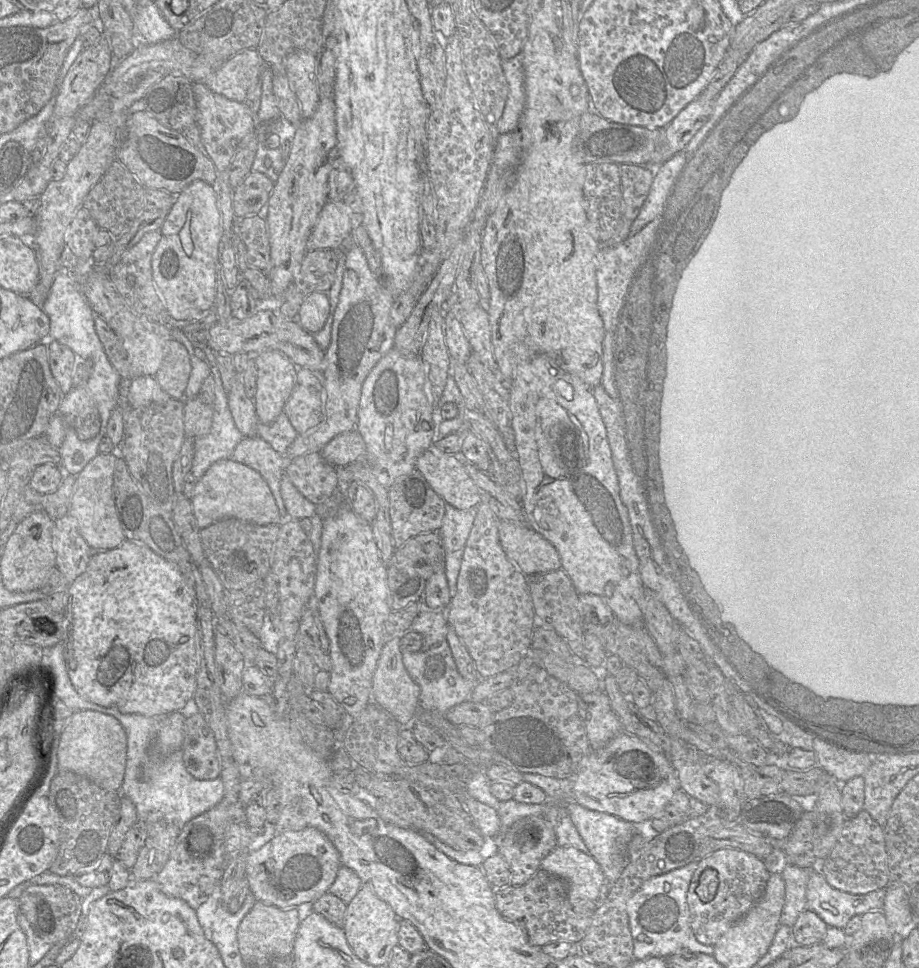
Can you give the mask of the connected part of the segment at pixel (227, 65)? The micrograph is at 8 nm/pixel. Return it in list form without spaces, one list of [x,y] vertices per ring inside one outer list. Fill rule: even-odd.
[[[247,49],[221,64],[205,85],[217,94],[244,103],[259,81],[264,66],[257,49]]]

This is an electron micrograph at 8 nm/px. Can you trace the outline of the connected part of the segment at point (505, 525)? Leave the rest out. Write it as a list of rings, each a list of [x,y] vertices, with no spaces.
[[[501,520],[499,541],[508,559],[525,575],[561,569],[556,548],[528,525]]]

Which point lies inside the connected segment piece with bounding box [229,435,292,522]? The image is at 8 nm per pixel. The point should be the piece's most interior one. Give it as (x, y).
(254, 452)

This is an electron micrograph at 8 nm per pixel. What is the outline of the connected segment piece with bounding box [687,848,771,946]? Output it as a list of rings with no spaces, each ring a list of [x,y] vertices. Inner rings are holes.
[[[720,849],[699,860],[687,892],[690,925],[696,939],[714,946],[763,896],[770,874],[770,867],[765,861],[736,849]],[[708,868],[716,870],[719,885],[715,897],[705,903],[700,900],[696,889],[701,874]]]

